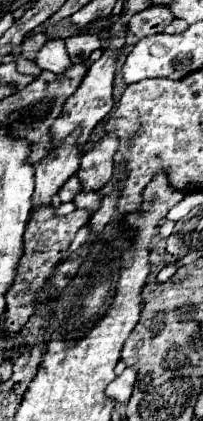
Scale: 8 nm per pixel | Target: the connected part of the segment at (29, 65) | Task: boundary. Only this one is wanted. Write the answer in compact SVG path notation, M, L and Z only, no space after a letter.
M22 54L16 56L16 68L18 68L18 72L22 74L32 74L34 78L38 78L38 72L42 72L42 70L38 70L38 66L34 66L34 62L30 62L30 60L24 58Z

